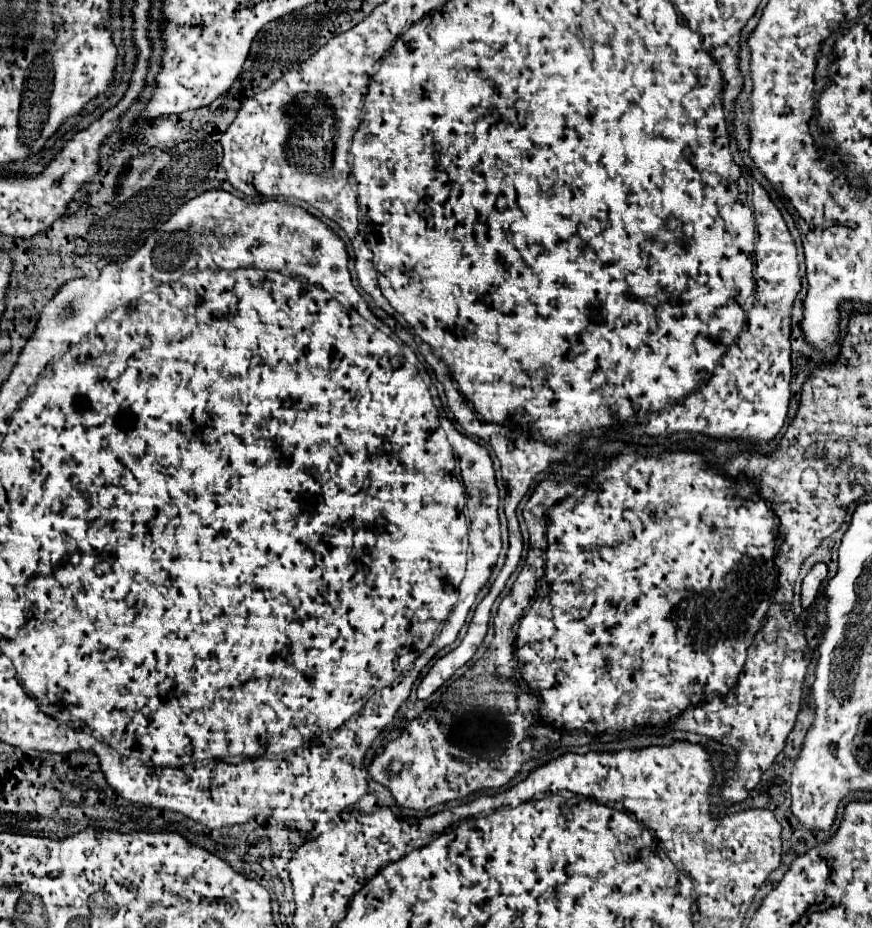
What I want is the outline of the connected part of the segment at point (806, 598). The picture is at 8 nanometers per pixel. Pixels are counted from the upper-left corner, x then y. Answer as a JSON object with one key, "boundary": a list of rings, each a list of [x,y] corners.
{"boundary":[[[816,563],[808,575],[802,581],[802,607],[812,607],[812,603],[816,601],[816,595],[820,591],[822,581],[828,575],[828,567],[824,563]]]}

